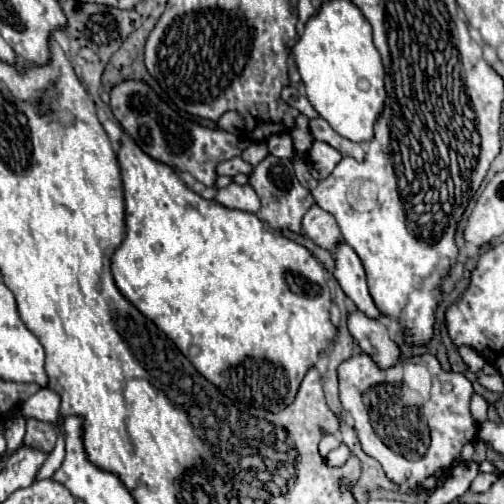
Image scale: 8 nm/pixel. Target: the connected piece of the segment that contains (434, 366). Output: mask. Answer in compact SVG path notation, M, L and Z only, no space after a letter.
M361 353L337 367L339 397L343 409L353 419L363 451L383 465L391 481L397 485L409 483L409 487L417 487L425 477L449 467L459 457L461 447L477 439L477 423L469 411L469 399L473 395L471 381L463 373L443 371L439 361L429 353L421 355L421 363L431 371L431 393L417 421L399 419L393 411L393 385L401 385L403 381L401 363L381 369L367 353Z

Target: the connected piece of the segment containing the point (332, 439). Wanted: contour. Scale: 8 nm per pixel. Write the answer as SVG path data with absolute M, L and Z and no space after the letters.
M325 435L323 439L321 439L321 443L319 443L319 453L325 457L329 451L333 451L335 447L339 447L339 439L335 437L335 435Z

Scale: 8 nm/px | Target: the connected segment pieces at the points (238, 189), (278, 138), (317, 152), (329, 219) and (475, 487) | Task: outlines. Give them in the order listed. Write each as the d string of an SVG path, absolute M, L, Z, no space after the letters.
M231 183L229 187L219 189L215 201L221 203L223 207L249 211L249 213L257 213L261 207L255 189L251 185L237 185L237 183Z
M277 133L267 139L267 147L277 157L291 157L293 155L293 141L289 133Z
M313 141L309 155L307 155L307 163L309 163L309 171L315 179L325 179L335 165L341 161L341 153L337 149L333 149L331 145L323 143L323 141Z
M313 205L303 217L303 235L315 241L319 247L333 249L341 241L341 231L335 223L335 217L323 211L319 205Z
M479 473L479 475L473 479L473 483L471 483L471 491L483 493L483 491L487 491L495 481L497 481L497 477L493 477L493 473Z

